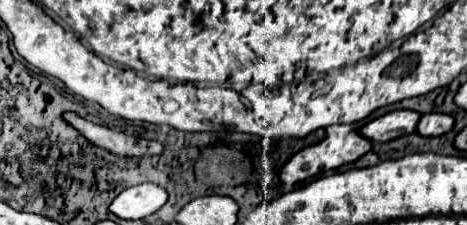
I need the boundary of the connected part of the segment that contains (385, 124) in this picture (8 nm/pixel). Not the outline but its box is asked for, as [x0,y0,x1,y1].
[361,110,421,142]

